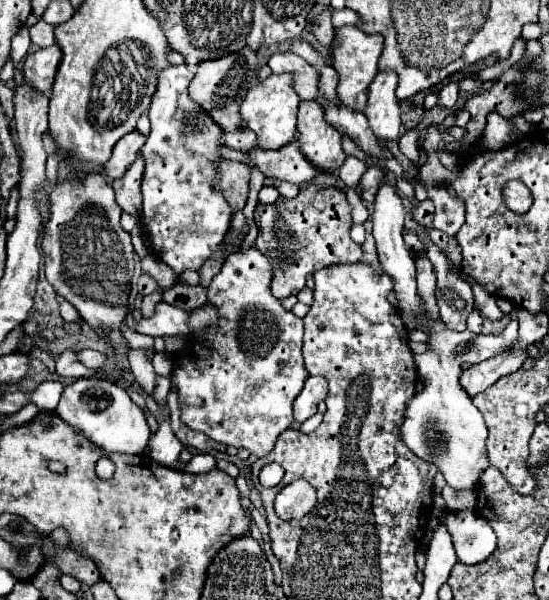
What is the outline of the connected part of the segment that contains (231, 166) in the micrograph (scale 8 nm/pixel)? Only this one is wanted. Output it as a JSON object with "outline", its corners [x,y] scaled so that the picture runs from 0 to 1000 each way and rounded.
{"outline":[[[408,265],[397,278],[397,298],[397,312],[404,312],[404,325],[412,325],[423,352],[430,352],[430,345],[444,345],[455,318],[455,282],[444,272]]]}

